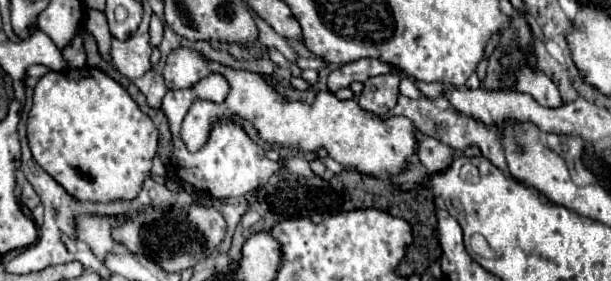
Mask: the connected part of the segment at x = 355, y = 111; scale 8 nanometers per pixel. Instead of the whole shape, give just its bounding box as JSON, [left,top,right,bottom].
[162,46,416,176]

